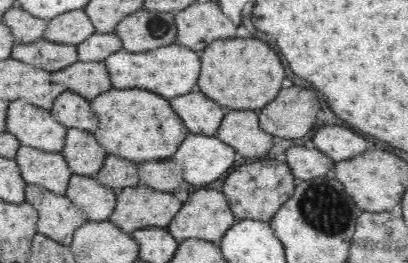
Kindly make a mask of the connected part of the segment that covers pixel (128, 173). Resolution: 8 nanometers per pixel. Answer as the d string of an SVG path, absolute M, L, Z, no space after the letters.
M107 154L103 168L93 176L97 182L114 190L137 186L139 173L137 164L118 155Z

